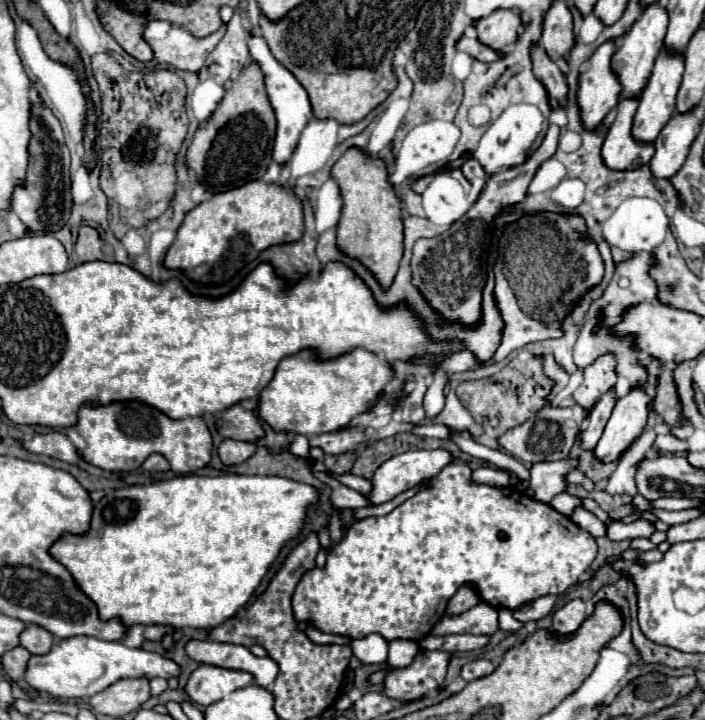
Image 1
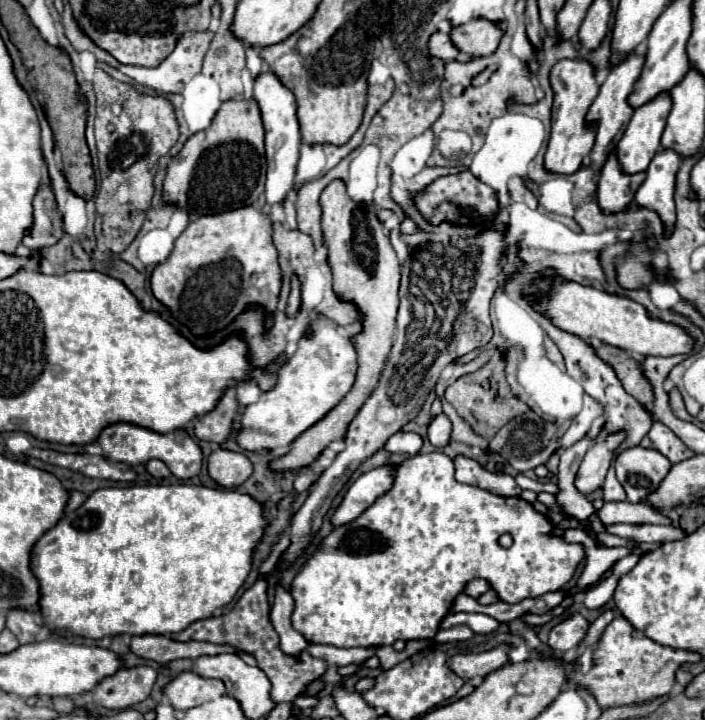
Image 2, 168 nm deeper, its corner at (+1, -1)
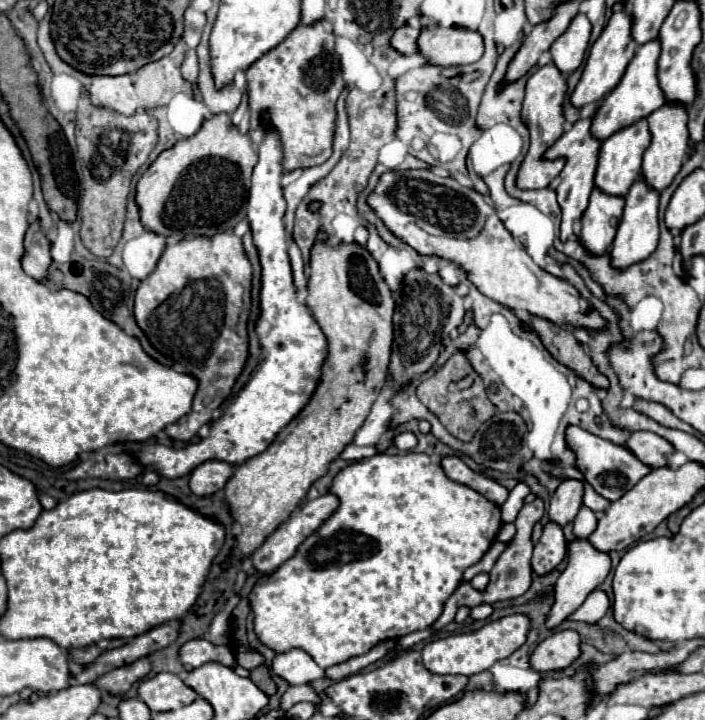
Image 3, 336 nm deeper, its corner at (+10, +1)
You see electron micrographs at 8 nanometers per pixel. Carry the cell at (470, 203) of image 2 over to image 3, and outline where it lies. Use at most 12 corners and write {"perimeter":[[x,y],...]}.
{"perimeter":[[388,171],[366,199],[418,255],[486,297],[602,329],[474,189]]}

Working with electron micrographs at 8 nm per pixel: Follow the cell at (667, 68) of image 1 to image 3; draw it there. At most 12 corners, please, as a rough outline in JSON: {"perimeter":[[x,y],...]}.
{"perimeter":[[646,119],[600,145],[594,185],[624,197],[642,175]]}

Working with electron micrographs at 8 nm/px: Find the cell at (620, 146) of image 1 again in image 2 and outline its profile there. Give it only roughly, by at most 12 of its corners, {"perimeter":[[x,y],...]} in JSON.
{"perimeter":[[617,153],[599,175],[597,201],[605,213],[633,199],[645,173],[621,173]]}

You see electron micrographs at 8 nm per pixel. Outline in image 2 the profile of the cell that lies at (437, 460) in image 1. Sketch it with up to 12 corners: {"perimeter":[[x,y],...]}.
{"perimeter":[[395,465],[357,477],[333,513],[333,525],[357,519],[393,487]]}

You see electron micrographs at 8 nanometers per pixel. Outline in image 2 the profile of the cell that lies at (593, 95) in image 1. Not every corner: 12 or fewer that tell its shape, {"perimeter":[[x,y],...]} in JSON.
{"perimeter":[[595,65],[551,69],[555,101],[545,167],[571,175],[597,133],[585,121],[599,93]]}

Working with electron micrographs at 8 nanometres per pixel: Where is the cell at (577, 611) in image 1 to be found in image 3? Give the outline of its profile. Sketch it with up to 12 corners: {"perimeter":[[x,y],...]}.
{"perimeter":[[566,629],[530,657],[536,673],[562,673],[578,657],[580,637]]}

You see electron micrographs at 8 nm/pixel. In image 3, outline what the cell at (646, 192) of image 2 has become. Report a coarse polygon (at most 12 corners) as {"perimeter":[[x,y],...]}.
{"perimeter":[[640,179],[624,201],[610,265],[628,269],[658,245],[658,193]]}

